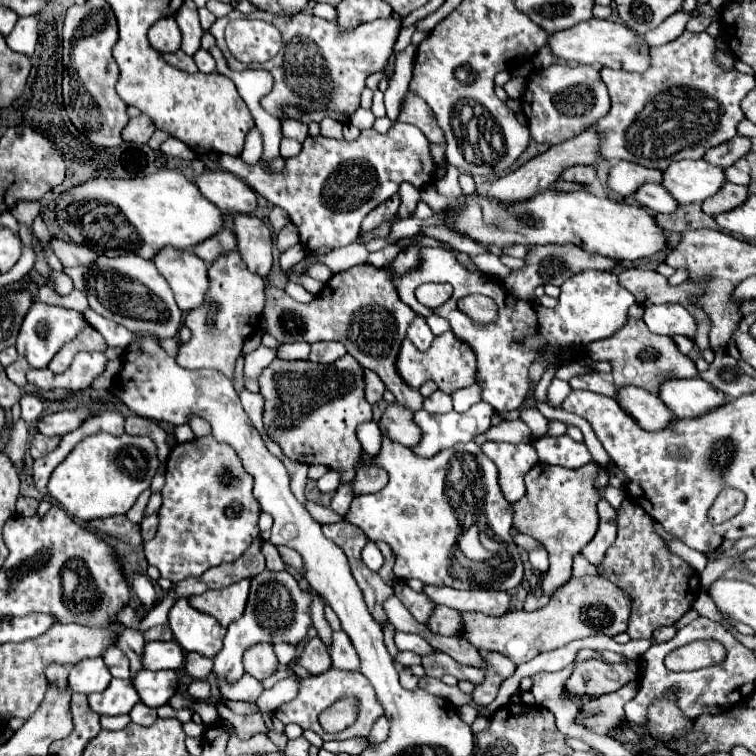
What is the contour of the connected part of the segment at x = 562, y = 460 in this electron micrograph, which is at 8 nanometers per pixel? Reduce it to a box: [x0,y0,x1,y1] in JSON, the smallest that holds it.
[533,435,591,469]

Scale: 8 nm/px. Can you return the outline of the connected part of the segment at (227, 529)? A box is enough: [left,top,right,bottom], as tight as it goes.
[145,435,261,583]

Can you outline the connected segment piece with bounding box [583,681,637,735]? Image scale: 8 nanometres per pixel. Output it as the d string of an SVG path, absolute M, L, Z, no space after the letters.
M633 681L629 685L623 685L621 689L617 689L611 695L605 695L605 697L599 697L597 701L587 703L591 709L599 709L601 713L597 717L593 717L593 719L583 721L583 725L605 735L607 729L611 729L613 725L617 725L619 721L625 719L623 707L625 707L627 701L633 699L635 693L637 693L637 681Z

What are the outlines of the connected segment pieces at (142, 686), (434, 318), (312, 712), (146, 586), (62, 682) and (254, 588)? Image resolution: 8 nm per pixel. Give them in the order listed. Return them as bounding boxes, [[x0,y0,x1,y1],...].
[[133,671,179,709],[425,315,449,335],[275,667,383,741],[129,573,155,611],[45,663,69,689],[213,571,311,683]]

